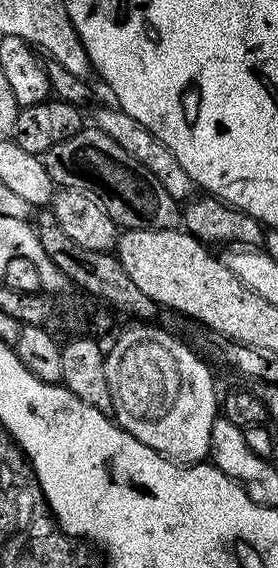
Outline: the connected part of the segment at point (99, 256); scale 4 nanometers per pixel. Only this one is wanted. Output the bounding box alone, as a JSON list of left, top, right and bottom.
[37,222,157,322]

